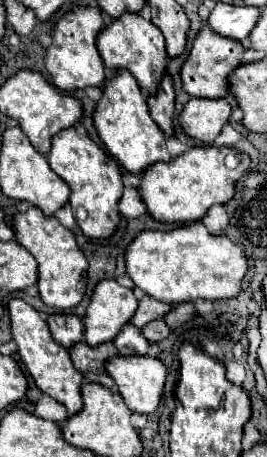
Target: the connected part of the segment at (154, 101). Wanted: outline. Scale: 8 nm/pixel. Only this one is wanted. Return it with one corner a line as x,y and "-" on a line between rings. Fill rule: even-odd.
169,77
163,79
155,97
149,97
149,111
153,121
163,129
167,137
173,137
173,117
175,117
175,91

